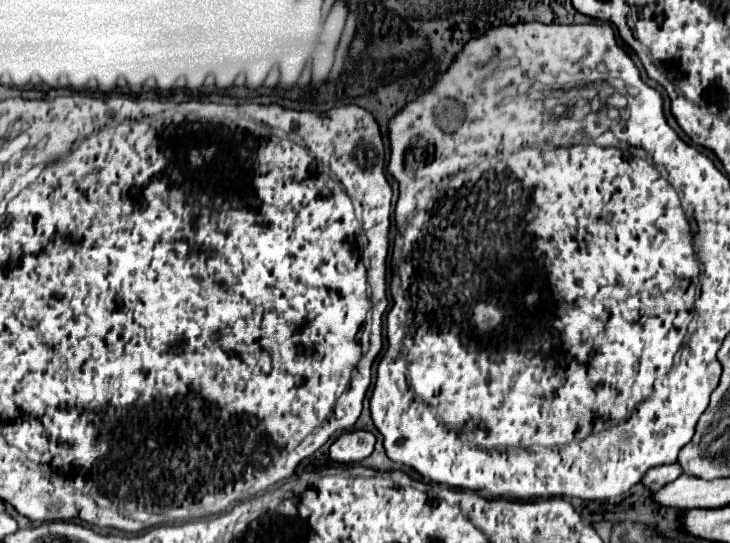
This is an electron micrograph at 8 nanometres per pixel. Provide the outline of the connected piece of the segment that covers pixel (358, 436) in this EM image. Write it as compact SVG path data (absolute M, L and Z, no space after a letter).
M346 431L330 445L330 459L338 463L356 463L366 459L374 449L376 437L368 431Z

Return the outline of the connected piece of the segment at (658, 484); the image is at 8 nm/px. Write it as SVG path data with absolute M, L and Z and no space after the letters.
M678 463L664 465L664 467L652 467L652 469L644 475L642 483L644 483L650 491L658 491L658 489L662 489L664 485L668 485L672 479L676 479L680 473L682 473L682 469L680 469Z

